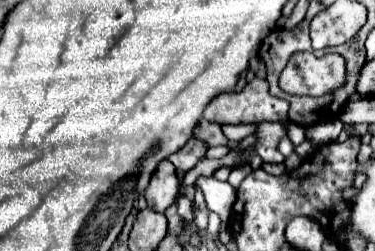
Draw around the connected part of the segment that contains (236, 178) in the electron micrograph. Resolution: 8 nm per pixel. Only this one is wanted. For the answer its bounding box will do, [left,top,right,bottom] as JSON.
[228,164,252,189]

